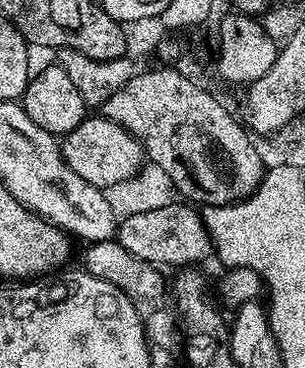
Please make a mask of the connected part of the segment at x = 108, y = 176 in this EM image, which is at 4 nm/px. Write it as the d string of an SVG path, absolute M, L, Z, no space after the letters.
M104 115L86 116L79 123L79 127L75 127L75 131L64 134L59 142L67 167L71 167L76 175L100 190L131 179L143 166L143 150L139 142L123 126L117 125Z

